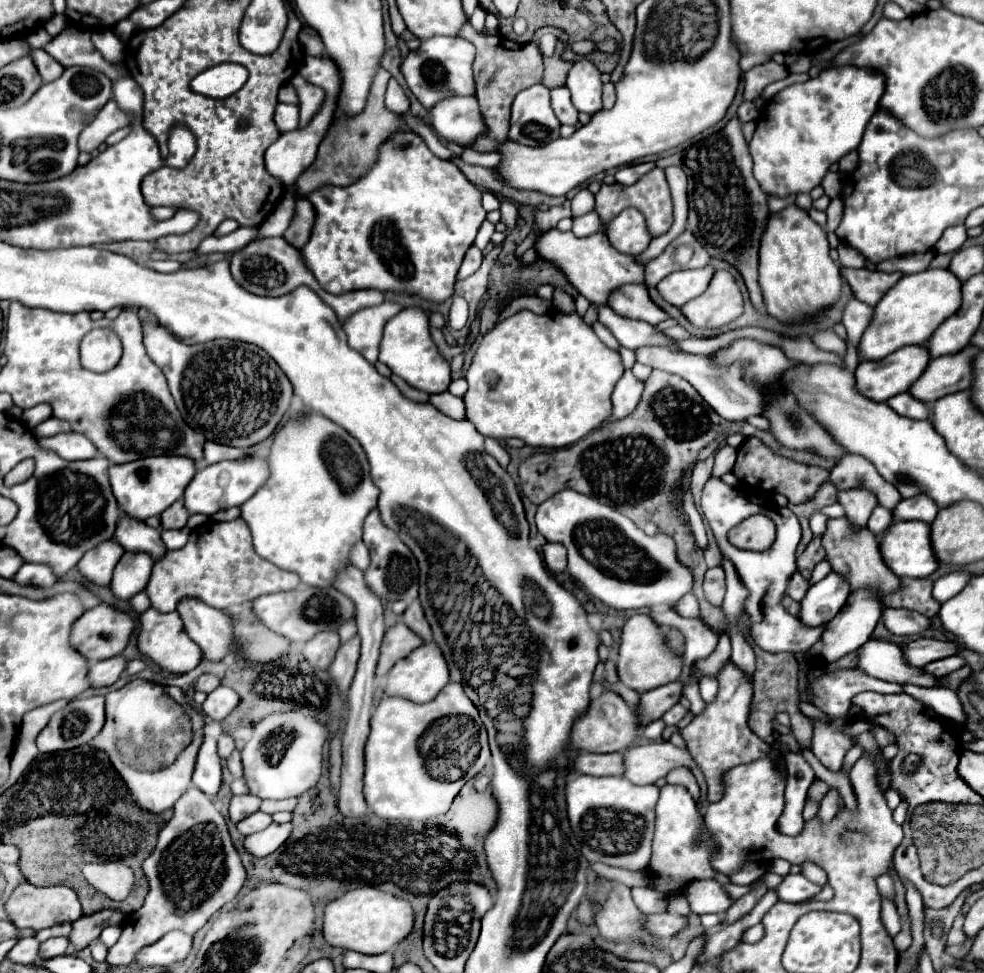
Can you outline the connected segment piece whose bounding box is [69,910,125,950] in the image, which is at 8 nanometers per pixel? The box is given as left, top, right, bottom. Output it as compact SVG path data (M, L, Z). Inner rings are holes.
M101 910L91 916L81 916L79 920L73 922L69 940L77 950L81 950L89 946L93 940L97 940L105 926L117 926L123 922L123 918L125 914L121 914L119 910Z

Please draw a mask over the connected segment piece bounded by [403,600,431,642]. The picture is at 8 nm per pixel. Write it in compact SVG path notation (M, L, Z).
M415 600L415 602L411 602L411 604L407 606L407 610L403 612L403 622L405 622L413 632L417 632L419 636L423 636L425 642L431 640L431 628L429 628L429 622L425 620L425 614L423 614L423 608L421 608L419 600Z

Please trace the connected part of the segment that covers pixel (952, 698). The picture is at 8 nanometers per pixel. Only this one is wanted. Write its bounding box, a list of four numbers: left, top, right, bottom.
[903,686,965,722]

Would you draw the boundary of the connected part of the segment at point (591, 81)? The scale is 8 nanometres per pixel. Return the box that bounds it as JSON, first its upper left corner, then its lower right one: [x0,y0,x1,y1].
[567,58,603,114]

